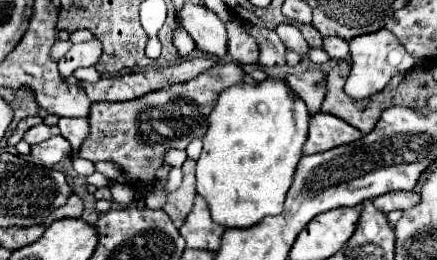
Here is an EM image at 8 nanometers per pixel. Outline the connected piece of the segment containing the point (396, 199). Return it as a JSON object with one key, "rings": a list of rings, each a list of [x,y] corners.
{"rings":[[[391,191],[373,199],[373,205],[383,213],[395,209],[409,209],[413,207],[413,203],[419,203],[419,195],[415,191]]]}

